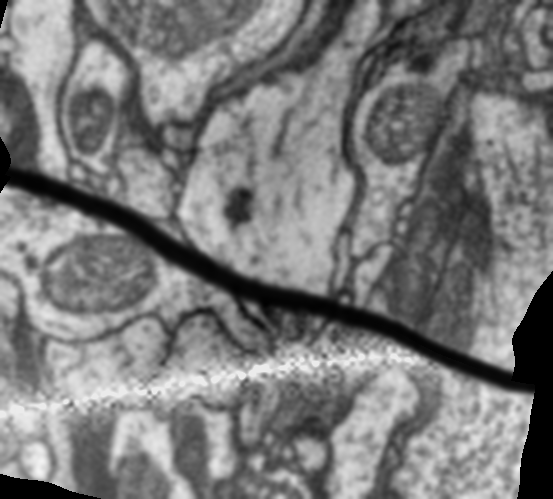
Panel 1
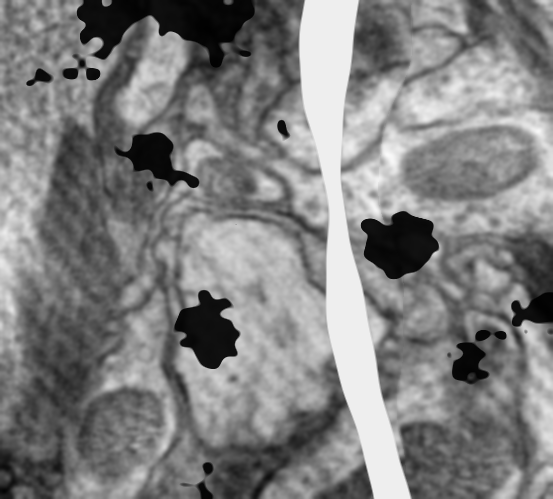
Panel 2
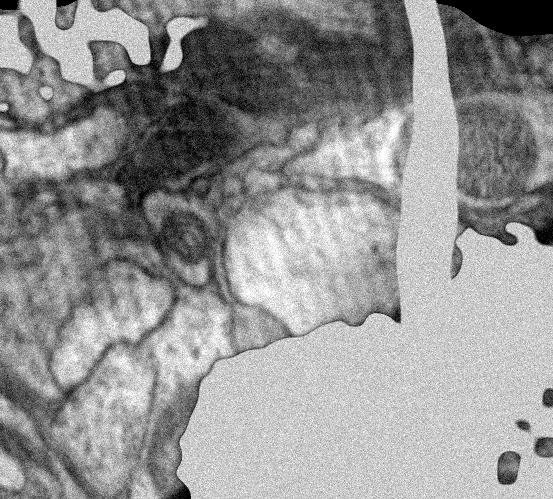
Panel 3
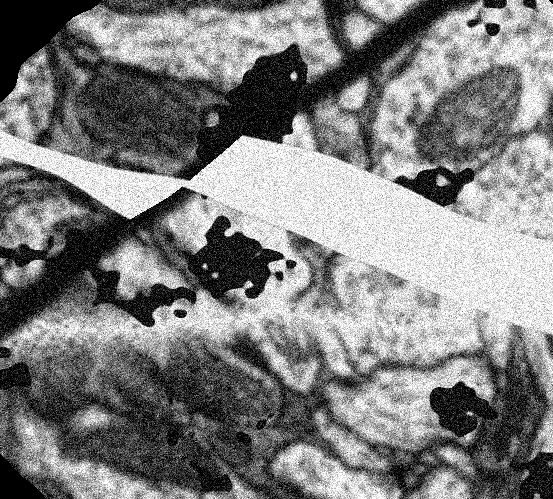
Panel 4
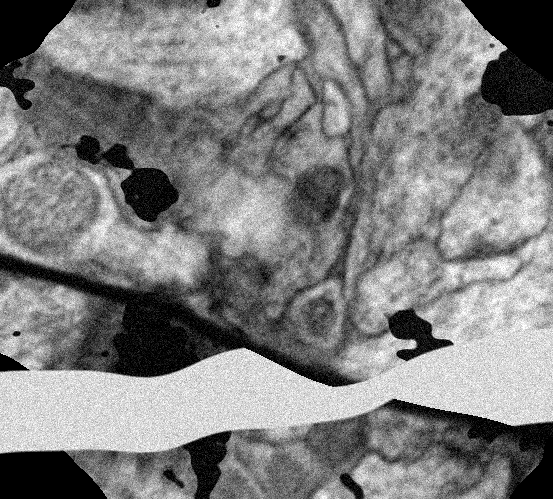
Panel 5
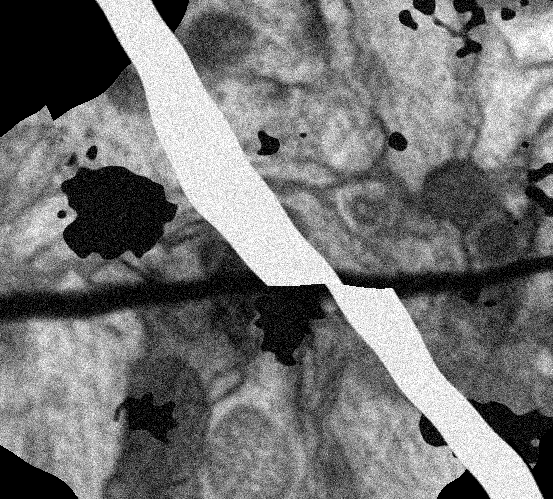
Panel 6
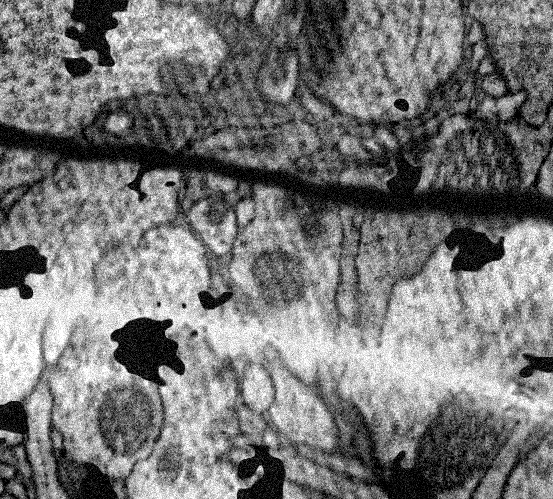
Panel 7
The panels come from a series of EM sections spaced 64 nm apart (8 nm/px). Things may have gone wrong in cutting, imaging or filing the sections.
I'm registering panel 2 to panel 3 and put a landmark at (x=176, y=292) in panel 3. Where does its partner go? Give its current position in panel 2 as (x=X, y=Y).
(x=297, y=173)

